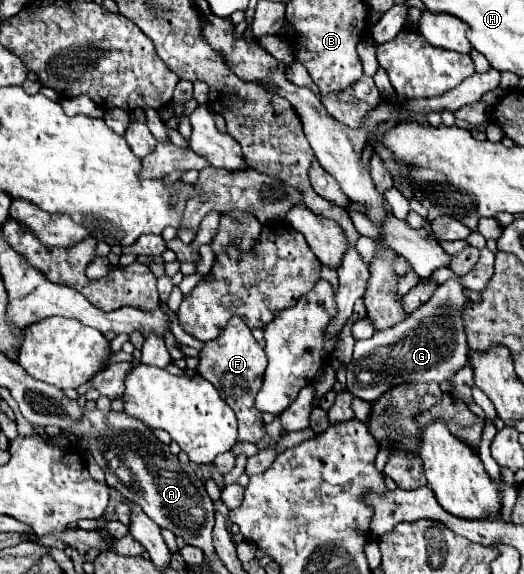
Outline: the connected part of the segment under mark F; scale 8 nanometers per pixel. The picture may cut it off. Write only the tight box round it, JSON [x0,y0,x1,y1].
[197,317,267,443]

